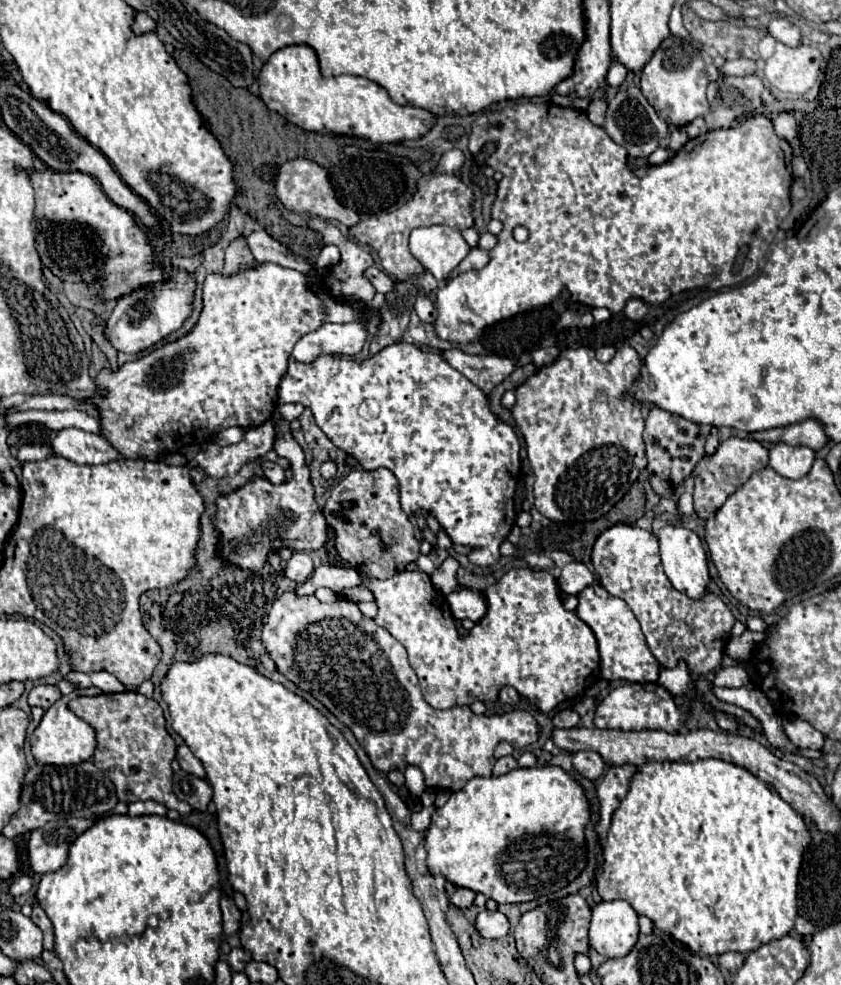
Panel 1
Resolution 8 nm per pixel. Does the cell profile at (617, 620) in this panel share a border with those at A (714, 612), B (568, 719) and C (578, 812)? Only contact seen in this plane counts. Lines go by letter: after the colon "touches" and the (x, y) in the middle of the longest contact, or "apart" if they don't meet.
A: touches (636, 620)
B: apart
C: apart

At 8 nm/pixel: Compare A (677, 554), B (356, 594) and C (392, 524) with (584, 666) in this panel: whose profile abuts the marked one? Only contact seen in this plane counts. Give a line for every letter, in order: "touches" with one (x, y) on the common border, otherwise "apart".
A: apart
B: touches (369, 591)
C: touches (380, 578)

